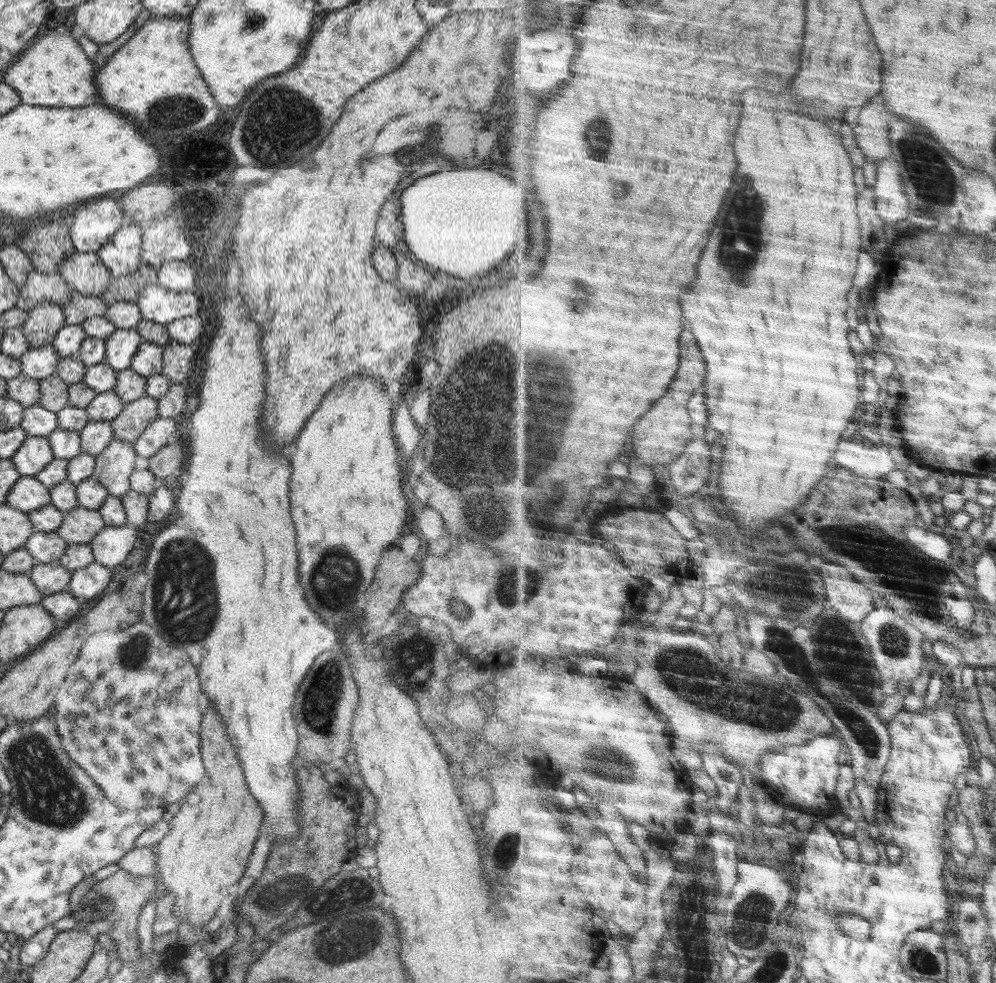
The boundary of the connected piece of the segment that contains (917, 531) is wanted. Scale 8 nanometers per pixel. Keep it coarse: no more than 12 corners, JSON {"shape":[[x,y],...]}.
{"shape":[[908,526],[912,545],[948,562],[954,545],[943,534]]}

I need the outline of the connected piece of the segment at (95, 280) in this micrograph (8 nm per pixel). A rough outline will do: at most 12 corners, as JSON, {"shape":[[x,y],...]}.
{"shape":[[76,251],[57,272],[73,291],[102,296],[114,282],[94,252]]}

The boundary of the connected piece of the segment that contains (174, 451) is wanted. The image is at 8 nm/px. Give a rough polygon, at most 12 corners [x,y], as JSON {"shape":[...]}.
{"shape":[[170,441],[148,459],[160,482],[179,476],[184,462],[180,444]]}

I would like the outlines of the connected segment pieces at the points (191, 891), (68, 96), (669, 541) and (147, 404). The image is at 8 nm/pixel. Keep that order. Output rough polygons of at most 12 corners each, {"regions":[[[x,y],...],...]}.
{"regions":[[[214,706],[206,774],[158,843],[196,930],[244,874],[265,813]],[[66,25],[2,73],[22,104],[74,108],[98,66]],[[659,510],[601,518],[607,549],[662,602],[693,575],[687,540]],[[148,395],[125,403],[111,420],[115,438],[135,443],[159,416]]]}

